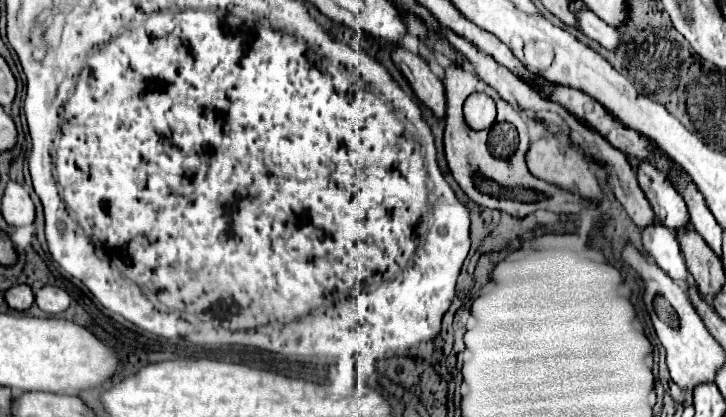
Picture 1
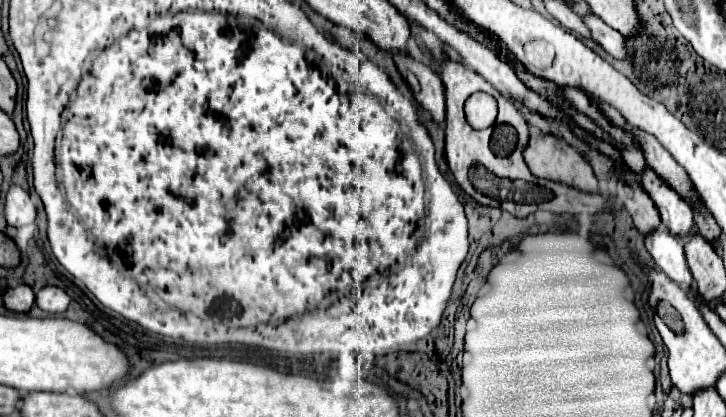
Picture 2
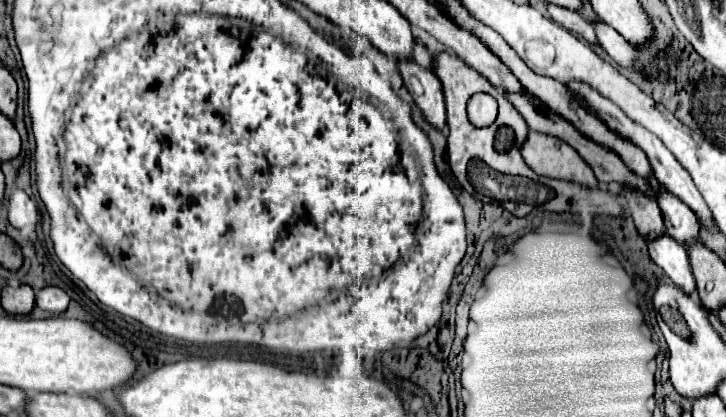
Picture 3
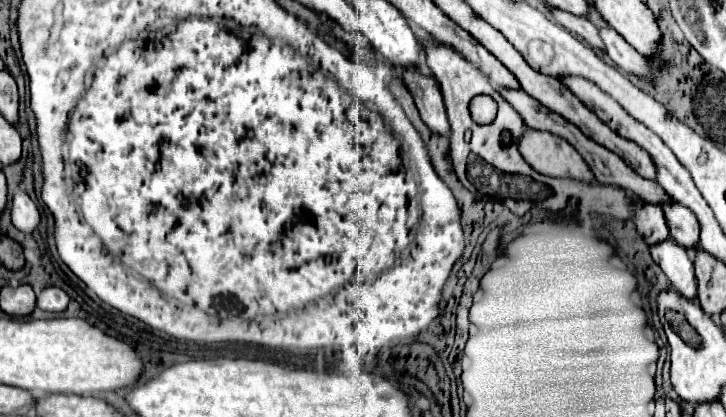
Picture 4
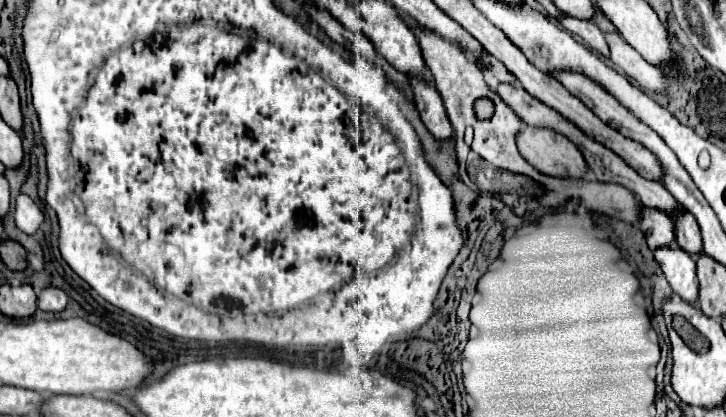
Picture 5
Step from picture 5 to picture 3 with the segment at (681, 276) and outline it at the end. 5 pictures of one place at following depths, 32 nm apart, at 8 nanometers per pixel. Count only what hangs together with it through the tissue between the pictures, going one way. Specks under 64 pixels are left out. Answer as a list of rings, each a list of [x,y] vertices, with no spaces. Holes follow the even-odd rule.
[[[664,236],[664,240],[652,240],[652,244],[648,244],[648,252],[674,286],[678,286],[688,296],[694,294],[696,280],[688,252],[682,244],[676,244],[676,240],[672,240],[670,236]]]

